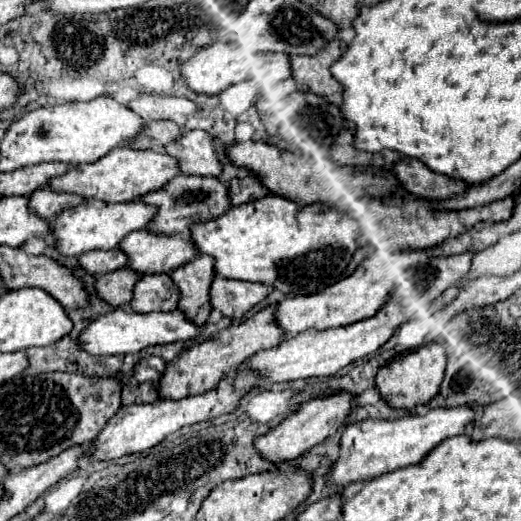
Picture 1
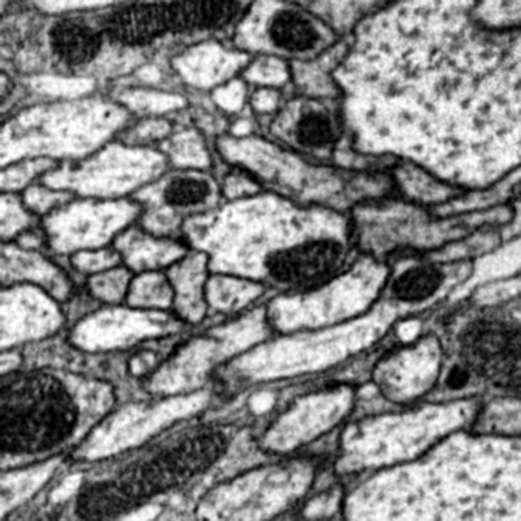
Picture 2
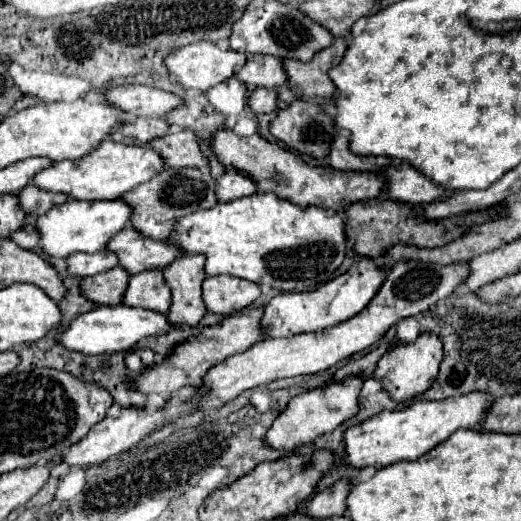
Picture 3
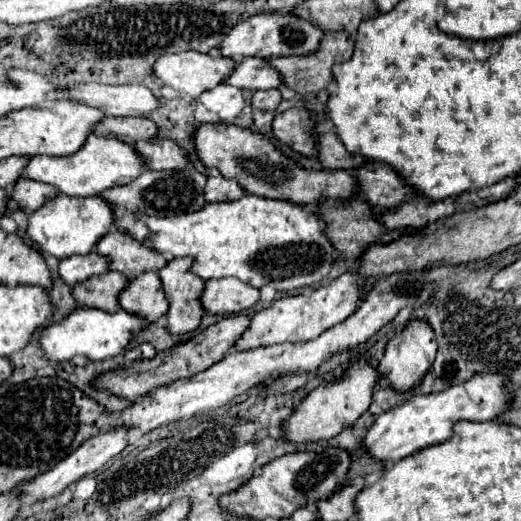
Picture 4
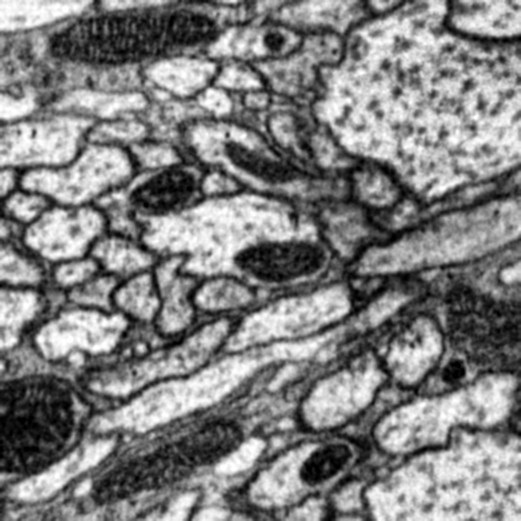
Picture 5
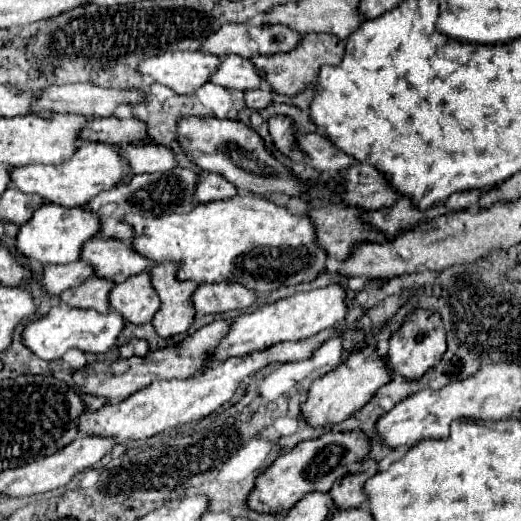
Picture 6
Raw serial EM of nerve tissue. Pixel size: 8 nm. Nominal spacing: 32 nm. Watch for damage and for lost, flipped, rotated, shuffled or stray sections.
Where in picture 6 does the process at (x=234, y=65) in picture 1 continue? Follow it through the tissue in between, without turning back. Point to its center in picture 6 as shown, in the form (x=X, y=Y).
(x=185, y=72)

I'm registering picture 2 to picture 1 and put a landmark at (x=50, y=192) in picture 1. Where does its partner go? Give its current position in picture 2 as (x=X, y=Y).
(x=47, y=188)

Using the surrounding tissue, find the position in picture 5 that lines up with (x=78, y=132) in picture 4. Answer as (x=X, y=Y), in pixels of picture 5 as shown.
(x=76, y=141)

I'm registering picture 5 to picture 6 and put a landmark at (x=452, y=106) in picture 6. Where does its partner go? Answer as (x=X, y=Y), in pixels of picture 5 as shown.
(x=457, y=104)

